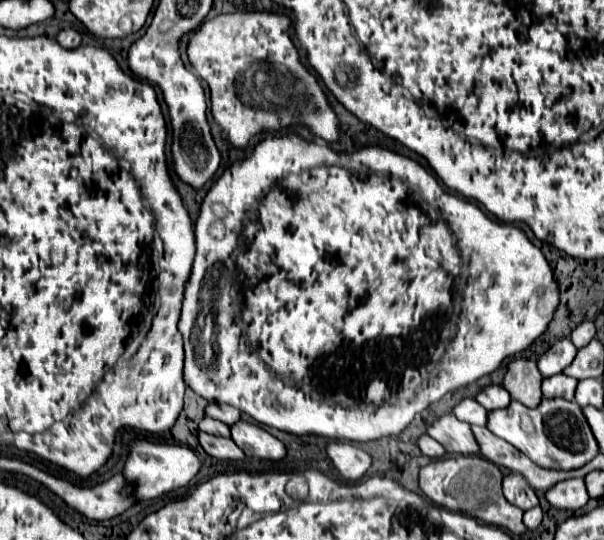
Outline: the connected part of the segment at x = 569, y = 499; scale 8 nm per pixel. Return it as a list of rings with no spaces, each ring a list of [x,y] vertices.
[[[572,478],[558,482],[552,490],[546,490],[544,498],[558,510],[580,510],[588,502],[588,492],[582,478]]]

